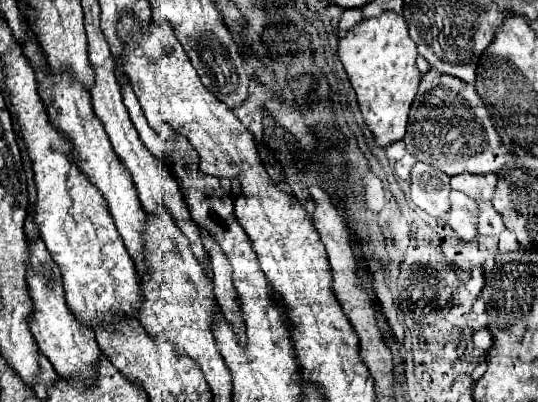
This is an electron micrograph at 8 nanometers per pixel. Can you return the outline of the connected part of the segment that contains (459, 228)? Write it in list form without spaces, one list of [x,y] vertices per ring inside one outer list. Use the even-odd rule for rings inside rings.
[[[450,192],[452,212],[448,224],[462,240],[474,240],[478,234],[478,204],[462,192]]]

